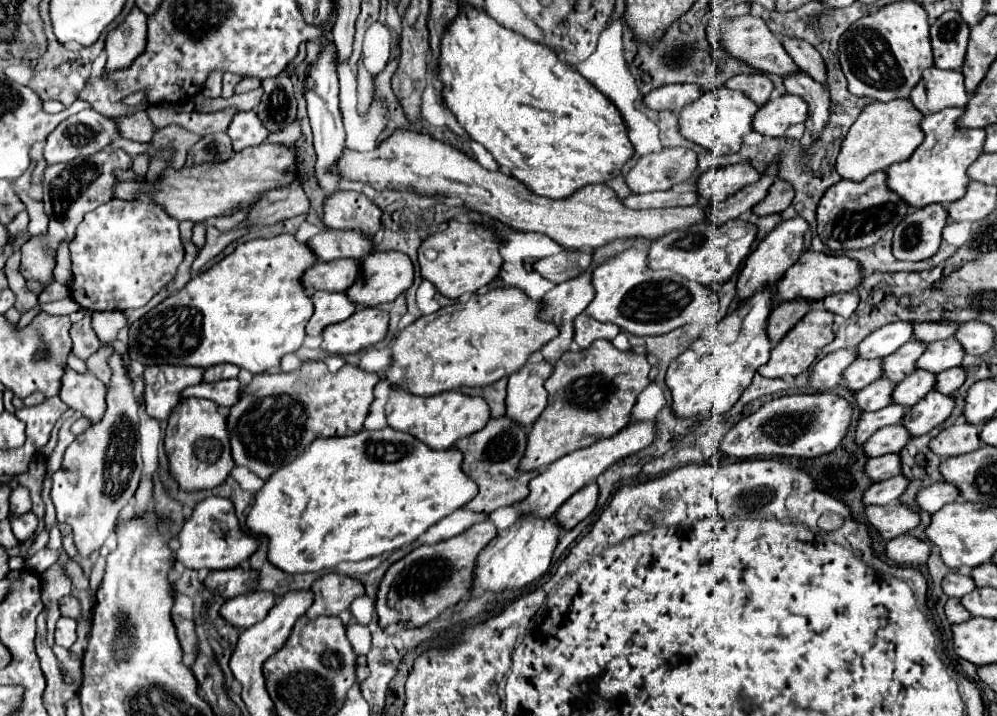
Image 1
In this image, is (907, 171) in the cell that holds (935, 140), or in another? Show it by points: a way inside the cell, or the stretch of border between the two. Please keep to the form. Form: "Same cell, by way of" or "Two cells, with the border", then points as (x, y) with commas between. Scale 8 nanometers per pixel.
Same cell, by way of (914, 161)

